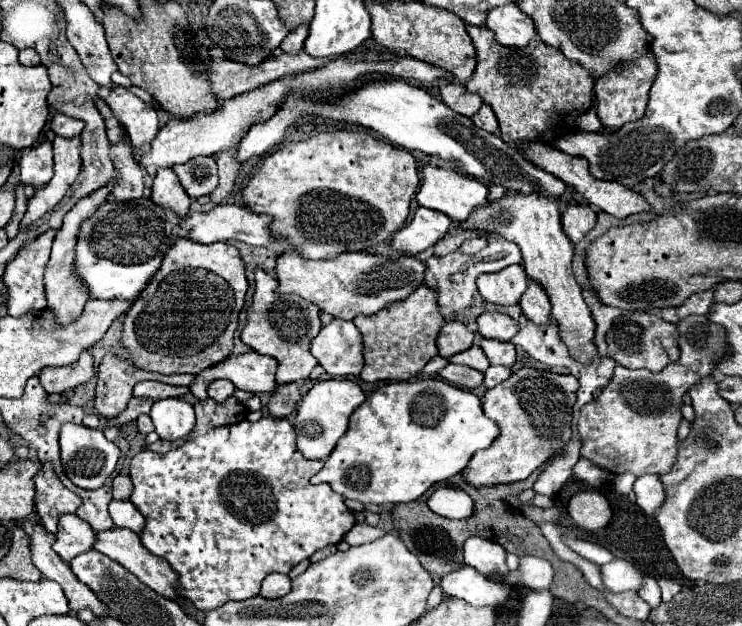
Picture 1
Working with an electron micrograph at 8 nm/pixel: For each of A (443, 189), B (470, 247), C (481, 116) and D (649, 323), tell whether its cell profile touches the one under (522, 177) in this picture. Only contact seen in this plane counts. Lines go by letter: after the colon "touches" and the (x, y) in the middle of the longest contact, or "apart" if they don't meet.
A: touches (471, 176)
B: apart
C: touches (481, 128)
D: apart

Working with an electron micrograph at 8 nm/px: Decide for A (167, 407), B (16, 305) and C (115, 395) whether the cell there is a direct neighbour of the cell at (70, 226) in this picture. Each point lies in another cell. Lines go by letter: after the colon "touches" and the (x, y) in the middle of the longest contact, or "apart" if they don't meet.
A: apart
B: touches (44, 269)
C: apart

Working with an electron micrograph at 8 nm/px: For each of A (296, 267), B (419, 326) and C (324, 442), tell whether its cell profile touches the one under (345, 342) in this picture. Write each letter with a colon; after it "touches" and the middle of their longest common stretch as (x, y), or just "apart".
A: touches (343, 319)
B: touches (363, 347)
C: touches (342, 377)

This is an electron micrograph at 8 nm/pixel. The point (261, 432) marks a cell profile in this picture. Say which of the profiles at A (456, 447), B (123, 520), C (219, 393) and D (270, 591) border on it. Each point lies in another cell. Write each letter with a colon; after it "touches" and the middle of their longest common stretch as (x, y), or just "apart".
A: touches (325, 482)
B: touches (139, 511)
C: apart
D: touches (268, 575)

